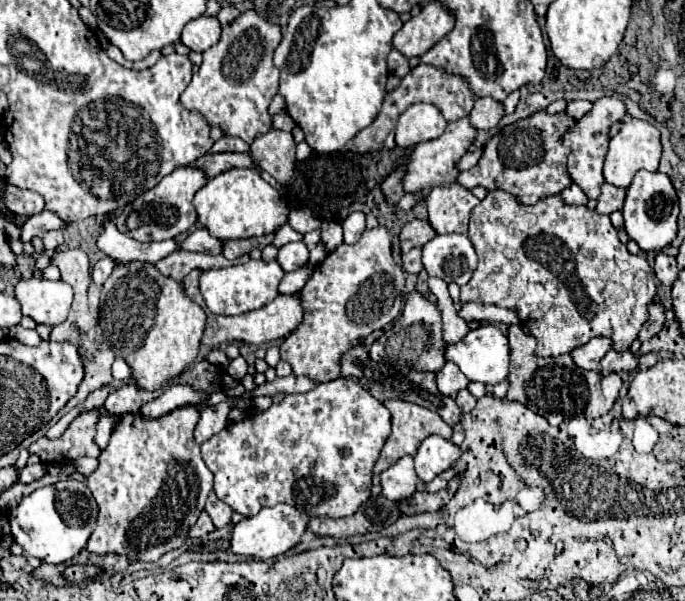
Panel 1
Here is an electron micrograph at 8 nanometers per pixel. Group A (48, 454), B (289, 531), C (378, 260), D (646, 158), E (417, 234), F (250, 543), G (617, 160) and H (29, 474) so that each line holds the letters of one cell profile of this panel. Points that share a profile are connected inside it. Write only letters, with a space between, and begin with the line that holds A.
A
B F
C
D G
E
H

